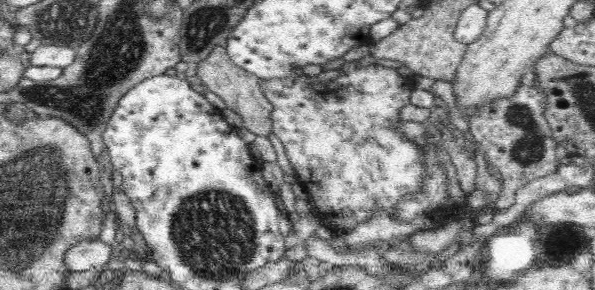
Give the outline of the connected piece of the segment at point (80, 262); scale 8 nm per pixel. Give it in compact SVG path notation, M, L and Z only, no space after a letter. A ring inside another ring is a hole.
M100 239L83 241L64 254L64 263L70 272L84 272L92 268L100 270L114 254L114 248Z

